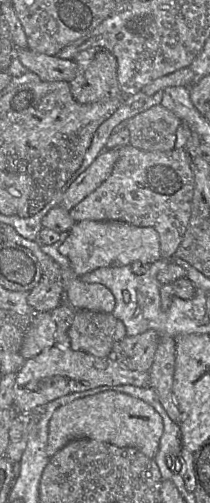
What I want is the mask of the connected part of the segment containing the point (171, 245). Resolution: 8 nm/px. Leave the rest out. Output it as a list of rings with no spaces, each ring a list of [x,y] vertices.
[[[128,144],[117,151],[119,156],[110,176],[69,214],[75,222],[122,221],[154,228],[159,235],[161,258],[170,260],[175,257],[191,217],[194,176],[186,150],[149,152]]]

